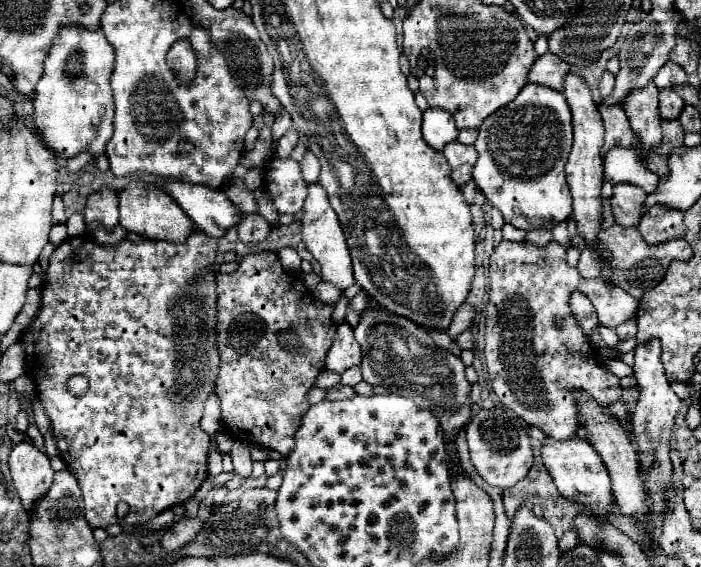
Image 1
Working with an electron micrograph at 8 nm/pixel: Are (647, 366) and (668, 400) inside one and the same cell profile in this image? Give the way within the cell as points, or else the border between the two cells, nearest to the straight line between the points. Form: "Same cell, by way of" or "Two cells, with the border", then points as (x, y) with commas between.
Same cell, by way of (654, 386)

